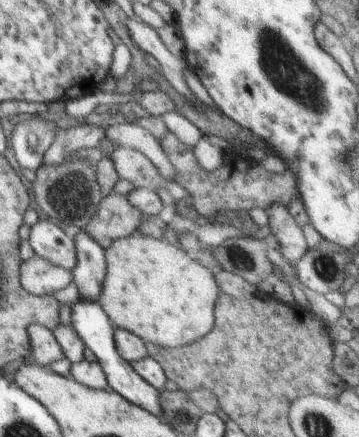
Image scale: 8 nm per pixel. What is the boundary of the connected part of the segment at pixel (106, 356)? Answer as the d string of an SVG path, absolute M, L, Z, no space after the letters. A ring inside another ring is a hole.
M78 299L76 304L72 304L71 326L78 332L78 336L80 336L80 340L83 340L85 346L88 346L94 356L97 356L98 364L102 366L110 388L120 396L127 398L132 404L140 406L140 408L147 410L163 421L165 413L161 406L160 391L148 384L143 378L140 378L140 375L134 372L134 368L130 366L130 363L118 354L113 337L113 323L102 310L100 303L94 304L90 300Z

